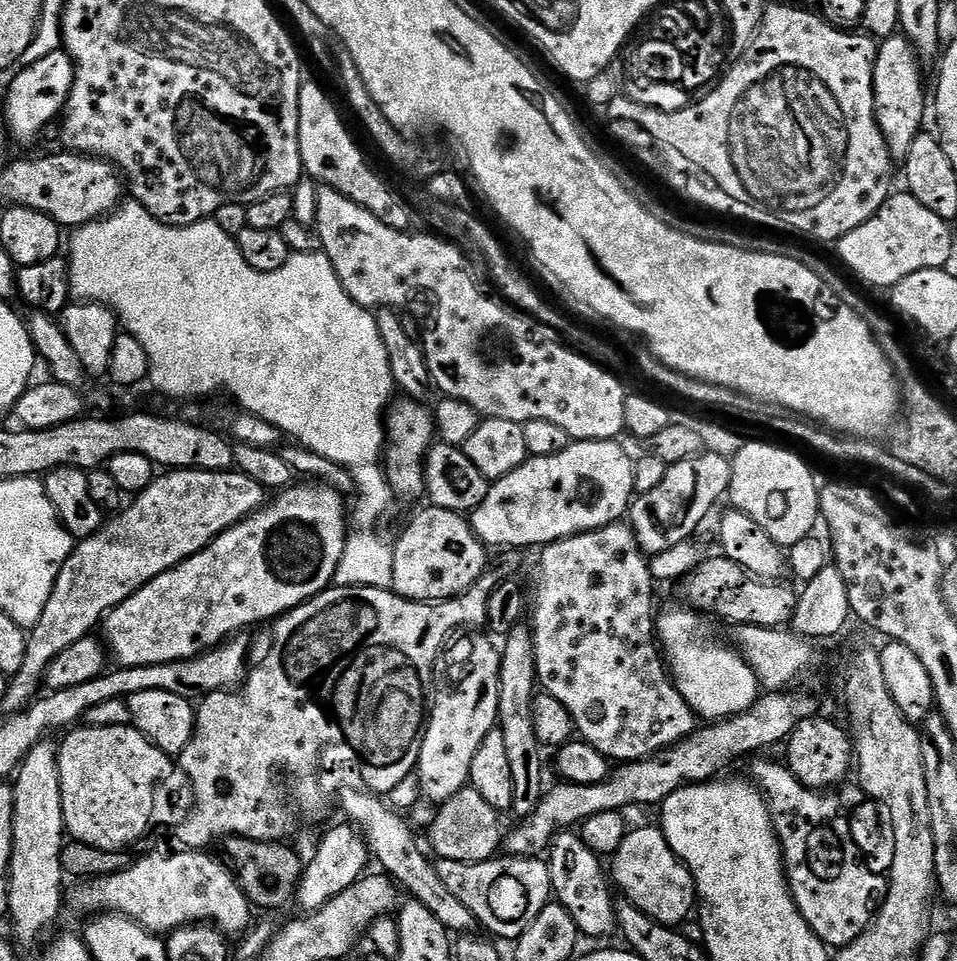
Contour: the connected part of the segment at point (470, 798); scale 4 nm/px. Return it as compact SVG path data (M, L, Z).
M471 786L463 788L458 794L444 801L437 812L440 813L432 824L431 851L433 853L436 851L435 855L439 859L477 864L483 860L493 859L501 851L501 817L492 809L490 802L486 802L486 798L478 794L478 790L474 790Z

